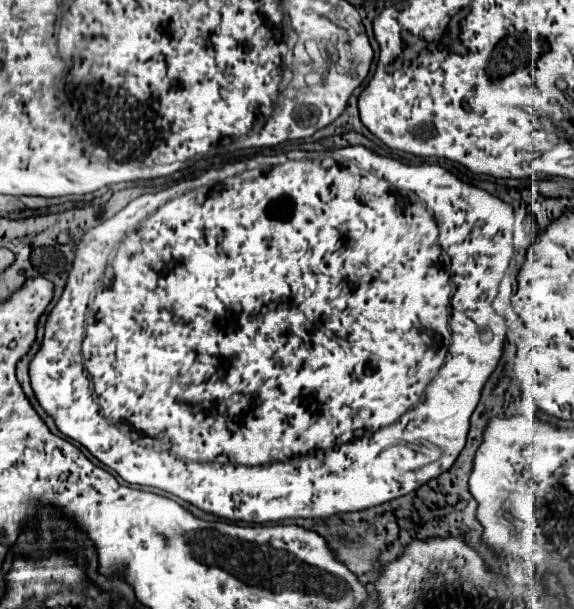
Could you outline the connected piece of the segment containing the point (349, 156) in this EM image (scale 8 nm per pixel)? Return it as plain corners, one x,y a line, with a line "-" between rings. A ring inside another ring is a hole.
346,146
322,152
298,150
278,156
264,156
264,168
240,168
240,172
216,176
212,184
196,184
196,180
206,180
208,176
212,176
212,170
200,178
184,180
166,190
134,198
124,210
90,228
76,244
76,260
72,260
66,288
46,318
40,350
30,360
28,370
36,400
46,414
54,418
58,430
74,442
80,442
94,458
120,474
128,484
158,488
194,504
208,514
216,514
232,522
264,524
286,518
328,518
342,512
364,510
392,498
400,498
446,472
466,444
470,414
480,400
484,382
494,372
502,354
506,324
504,318
492,310
492,300
514,250
512,206
478,186
458,180
438,164
408,166
400,160
378,156
364,146
-
368,430
374,430
374,440
360,440
-
396,442
418,448
422,446
424,466
404,470
404,458
394,458

